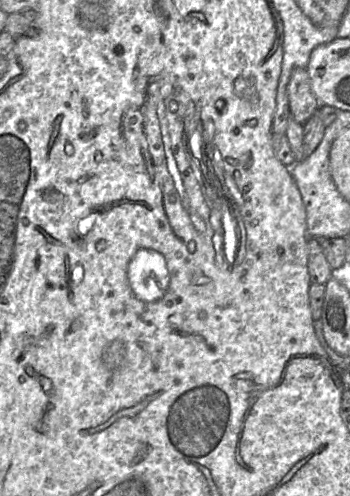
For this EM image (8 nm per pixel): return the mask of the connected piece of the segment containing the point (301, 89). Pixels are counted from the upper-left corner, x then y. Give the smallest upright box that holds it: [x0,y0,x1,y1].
[287,67,320,124]

